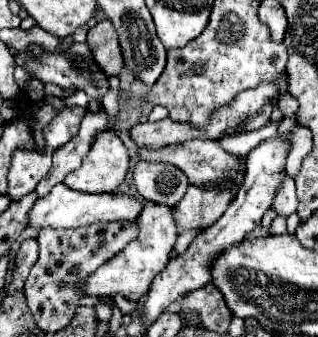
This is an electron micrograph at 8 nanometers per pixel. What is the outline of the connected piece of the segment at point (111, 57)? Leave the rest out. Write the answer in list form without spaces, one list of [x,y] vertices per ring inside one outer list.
[[[107,19],[99,21],[93,29],[89,29],[87,43],[93,53],[95,63],[105,75],[117,75],[121,71],[123,63],[121,63],[121,49],[117,43],[117,33],[113,31],[113,25]]]

